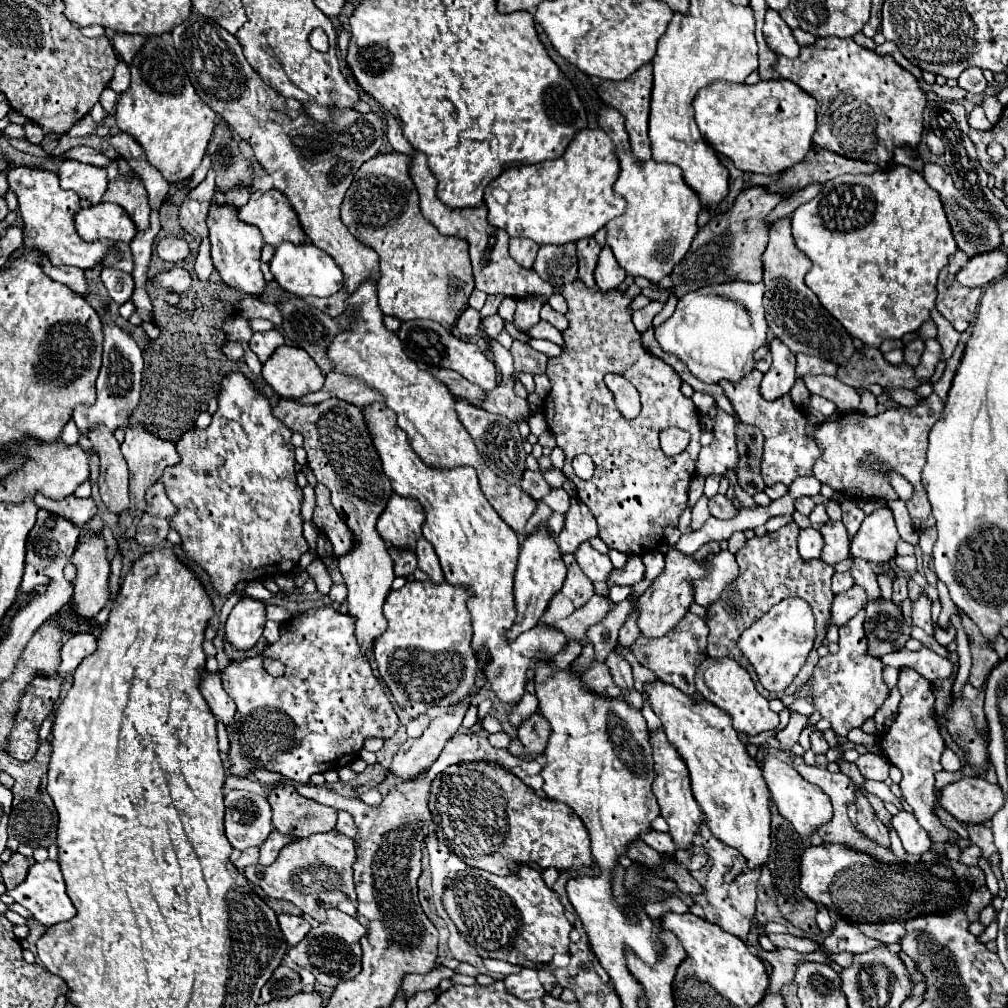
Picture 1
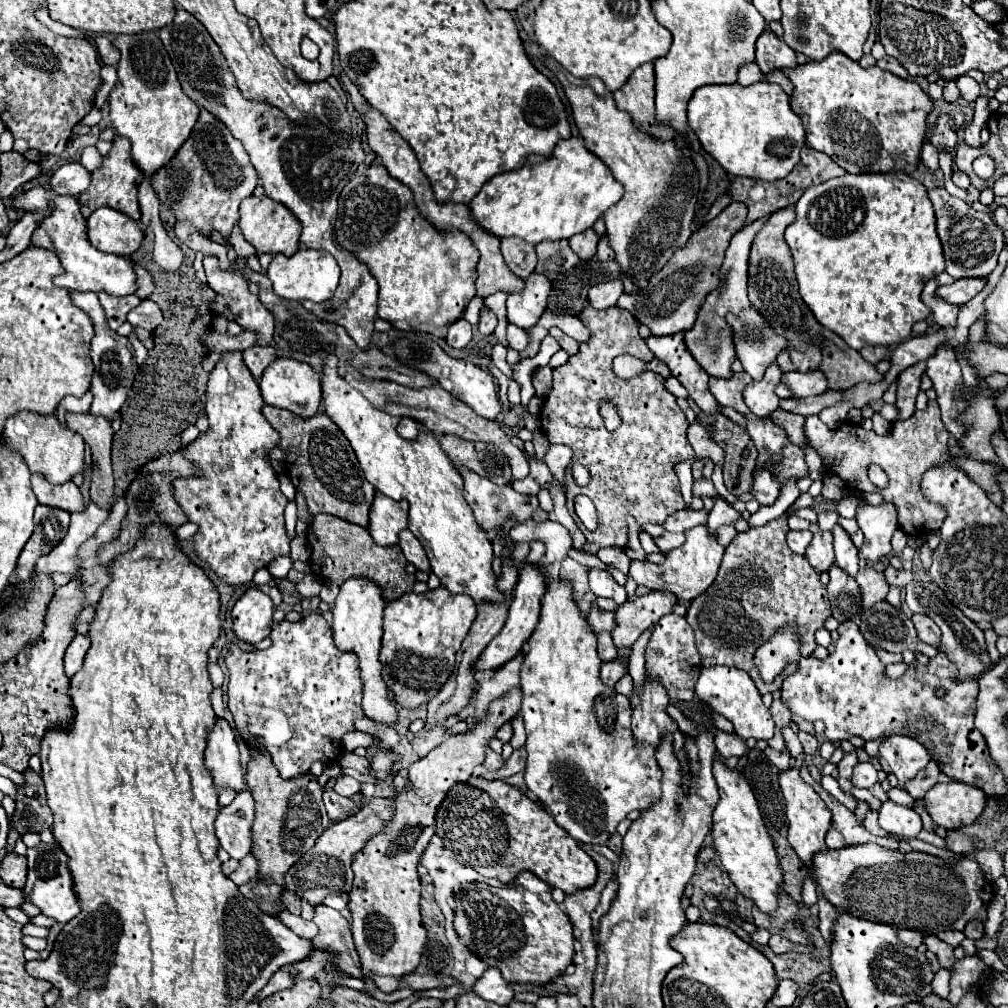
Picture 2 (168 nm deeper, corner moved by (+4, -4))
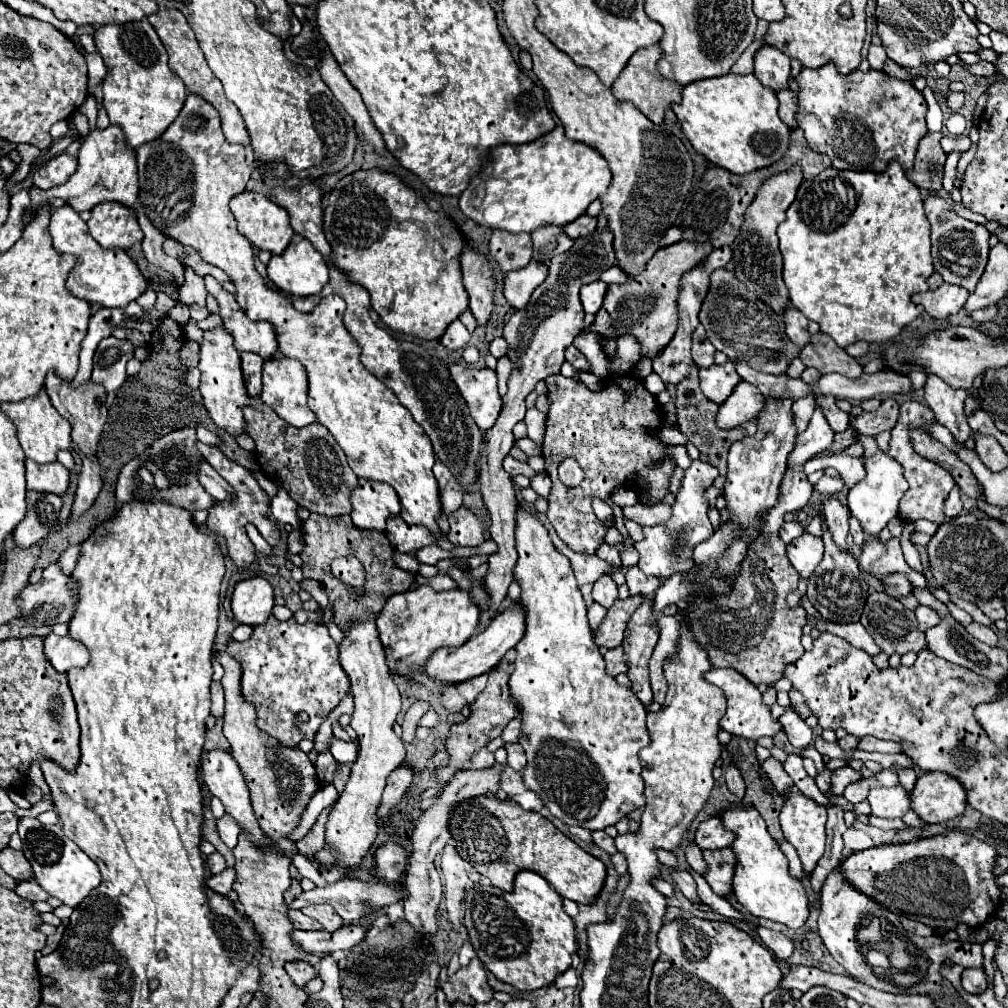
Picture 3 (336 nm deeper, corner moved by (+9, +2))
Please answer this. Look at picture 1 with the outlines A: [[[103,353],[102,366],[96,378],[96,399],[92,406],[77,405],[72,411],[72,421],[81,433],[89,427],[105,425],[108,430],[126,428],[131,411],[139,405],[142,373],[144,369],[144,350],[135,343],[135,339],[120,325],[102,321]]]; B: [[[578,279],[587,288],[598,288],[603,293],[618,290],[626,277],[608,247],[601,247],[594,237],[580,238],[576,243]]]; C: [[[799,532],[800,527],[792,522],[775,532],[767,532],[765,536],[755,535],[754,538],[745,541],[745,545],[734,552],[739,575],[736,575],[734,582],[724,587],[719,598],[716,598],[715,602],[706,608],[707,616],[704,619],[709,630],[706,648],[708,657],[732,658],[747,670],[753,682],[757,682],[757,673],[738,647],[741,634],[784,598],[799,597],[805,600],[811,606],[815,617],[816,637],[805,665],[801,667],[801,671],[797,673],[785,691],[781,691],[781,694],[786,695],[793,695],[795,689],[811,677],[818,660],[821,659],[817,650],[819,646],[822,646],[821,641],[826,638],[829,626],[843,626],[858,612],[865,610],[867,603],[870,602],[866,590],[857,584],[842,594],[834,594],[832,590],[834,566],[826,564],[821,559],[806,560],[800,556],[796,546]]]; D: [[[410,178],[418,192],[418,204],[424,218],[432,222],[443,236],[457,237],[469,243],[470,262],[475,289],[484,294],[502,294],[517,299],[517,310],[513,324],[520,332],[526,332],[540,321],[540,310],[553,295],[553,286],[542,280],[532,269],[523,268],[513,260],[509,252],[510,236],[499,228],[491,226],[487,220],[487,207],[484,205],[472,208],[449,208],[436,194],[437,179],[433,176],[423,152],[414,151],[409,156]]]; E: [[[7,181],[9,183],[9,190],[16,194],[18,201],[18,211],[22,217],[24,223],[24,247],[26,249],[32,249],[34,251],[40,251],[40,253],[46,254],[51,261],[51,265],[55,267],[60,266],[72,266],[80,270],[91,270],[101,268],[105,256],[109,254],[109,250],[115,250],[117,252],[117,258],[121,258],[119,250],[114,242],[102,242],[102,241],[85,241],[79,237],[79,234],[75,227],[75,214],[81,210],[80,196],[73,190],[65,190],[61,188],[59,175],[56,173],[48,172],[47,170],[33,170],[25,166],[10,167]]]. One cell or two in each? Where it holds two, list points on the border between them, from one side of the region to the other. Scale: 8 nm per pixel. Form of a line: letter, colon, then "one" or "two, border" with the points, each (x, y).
A: one
B: two, border (602, 247), (593, 270), (593, 279), (596, 286)
C: two, border (836, 594), (831, 602), (829, 625)
D: two, border (548, 298), (541, 294), (531, 294), (517, 299)
E: one

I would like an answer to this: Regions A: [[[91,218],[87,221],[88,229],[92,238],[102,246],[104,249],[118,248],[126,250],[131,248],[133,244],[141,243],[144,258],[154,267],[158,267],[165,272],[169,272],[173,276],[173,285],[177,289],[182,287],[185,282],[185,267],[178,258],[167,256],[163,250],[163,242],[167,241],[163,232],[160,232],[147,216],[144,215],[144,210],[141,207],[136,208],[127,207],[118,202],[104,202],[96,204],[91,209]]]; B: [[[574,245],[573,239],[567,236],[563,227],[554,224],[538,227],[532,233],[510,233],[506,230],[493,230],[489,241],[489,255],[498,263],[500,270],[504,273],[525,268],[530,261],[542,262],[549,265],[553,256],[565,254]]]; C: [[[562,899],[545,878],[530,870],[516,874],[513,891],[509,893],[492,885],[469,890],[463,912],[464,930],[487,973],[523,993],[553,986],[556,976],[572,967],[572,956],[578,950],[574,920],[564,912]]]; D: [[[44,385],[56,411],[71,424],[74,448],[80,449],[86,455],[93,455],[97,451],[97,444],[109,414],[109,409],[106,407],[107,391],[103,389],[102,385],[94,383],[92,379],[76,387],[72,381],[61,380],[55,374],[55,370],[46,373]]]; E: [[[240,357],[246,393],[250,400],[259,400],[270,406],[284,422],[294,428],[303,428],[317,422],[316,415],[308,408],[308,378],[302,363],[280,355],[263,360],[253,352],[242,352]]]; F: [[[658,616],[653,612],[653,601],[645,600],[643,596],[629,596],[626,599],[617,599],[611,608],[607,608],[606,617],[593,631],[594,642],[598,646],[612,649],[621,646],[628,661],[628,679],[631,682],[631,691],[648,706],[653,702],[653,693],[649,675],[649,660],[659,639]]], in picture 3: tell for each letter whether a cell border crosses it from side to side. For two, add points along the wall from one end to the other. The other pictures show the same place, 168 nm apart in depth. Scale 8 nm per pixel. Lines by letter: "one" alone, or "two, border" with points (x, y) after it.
A: two, border (135, 208), (137, 224), (143, 234), (141, 242)
B: two, border (531, 233), (532, 247), (533, 260)
C: one
D: one
E: two, border (265, 360), (261, 367), (262, 387), (258, 399)
F: two, border (645, 600), (629, 617), (621, 645)

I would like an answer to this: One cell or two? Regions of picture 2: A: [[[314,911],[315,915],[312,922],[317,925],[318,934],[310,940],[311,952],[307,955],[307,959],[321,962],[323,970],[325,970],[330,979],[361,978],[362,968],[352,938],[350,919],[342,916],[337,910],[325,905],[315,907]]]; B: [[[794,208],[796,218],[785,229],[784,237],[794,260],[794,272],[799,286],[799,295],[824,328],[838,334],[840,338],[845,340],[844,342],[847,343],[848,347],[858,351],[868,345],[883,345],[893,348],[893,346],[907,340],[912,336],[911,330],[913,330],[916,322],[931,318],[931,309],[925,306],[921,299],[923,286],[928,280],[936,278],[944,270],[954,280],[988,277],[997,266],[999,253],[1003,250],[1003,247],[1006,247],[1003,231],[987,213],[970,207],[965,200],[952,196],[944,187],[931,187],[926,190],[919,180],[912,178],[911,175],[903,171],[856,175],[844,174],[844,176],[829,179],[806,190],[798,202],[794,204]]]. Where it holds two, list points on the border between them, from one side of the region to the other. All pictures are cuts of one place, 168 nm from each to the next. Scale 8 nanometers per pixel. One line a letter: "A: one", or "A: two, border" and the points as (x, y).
A: one
B: two, border (928, 190), (927, 197), (933, 208), (935, 229), (941, 243), (945, 269)

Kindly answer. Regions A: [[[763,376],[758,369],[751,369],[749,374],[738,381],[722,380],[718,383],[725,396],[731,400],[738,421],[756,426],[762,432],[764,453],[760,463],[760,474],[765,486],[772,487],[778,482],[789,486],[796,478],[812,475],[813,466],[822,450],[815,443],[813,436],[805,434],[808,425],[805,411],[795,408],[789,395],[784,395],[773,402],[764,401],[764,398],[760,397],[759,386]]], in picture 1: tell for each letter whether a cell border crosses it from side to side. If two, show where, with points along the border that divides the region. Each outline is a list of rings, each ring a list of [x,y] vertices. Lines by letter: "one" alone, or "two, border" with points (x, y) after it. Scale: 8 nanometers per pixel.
A: one

